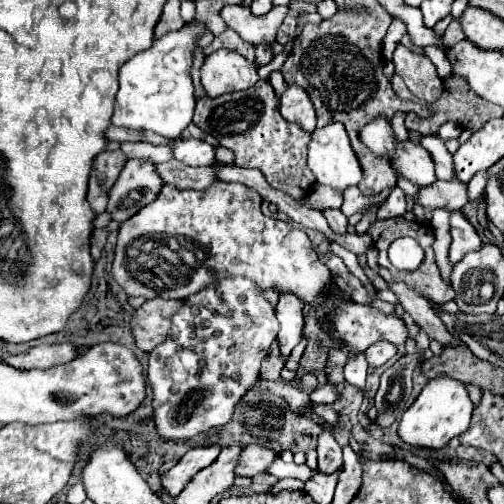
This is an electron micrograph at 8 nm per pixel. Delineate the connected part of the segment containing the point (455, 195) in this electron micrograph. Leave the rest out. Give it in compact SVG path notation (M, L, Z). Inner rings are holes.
M436 181L434 185L422 187L418 201L424 209L444 207L446 211L458 211L468 203L468 185L462 181Z

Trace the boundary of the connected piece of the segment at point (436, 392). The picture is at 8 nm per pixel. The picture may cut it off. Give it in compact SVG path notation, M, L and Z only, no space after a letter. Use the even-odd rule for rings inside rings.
M440 377L432 379L424 385L412 407L402 415L398 423L398 435L404 443L412 447L426 447L426 449L442 449L450 443L450 439L462 435L470 427L470 415L472 415L472 401L468 397L468 391L464 383Z

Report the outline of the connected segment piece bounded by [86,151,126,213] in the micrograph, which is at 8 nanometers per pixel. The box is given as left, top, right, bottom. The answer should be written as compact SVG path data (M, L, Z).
M102 151L94 157L94 165L90 171L90 181L88 181L88 195L86 201L90 203L92 211L102 213L108 203L108 191L118 179L122 167L126 163L126 157L122 151Z

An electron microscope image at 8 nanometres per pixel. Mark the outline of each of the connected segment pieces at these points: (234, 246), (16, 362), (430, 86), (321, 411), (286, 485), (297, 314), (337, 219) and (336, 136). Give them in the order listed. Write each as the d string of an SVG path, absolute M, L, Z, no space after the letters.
M218 181L206 191L162 185L162 191L158 193L158 199L154 199L154 203L148 203L146 207L142 207L142 211L138 211L138 215L126 219L126 223L120 223L118 247L112 263L114 279L130 297L140 295L144 299L182 299L184 295L192 295L208 287L218 277L240 275L256 281L260 289L276 287L280 293L294 291L304 303L322 305L328 321L334 327L332 337L340 339L350 355L364 353L366 347L376 341L390 341L394 345L406 343L406 325L396 313L382 313L374 307L356 305L354 301L346 303L344 299L336 297L330 289L332 273L324 263L320 263L308 235L288 221L264 217L260 211L260 203L260 195L242 183Z
M60 343L60 345L40 345L30 349L22 355L10 355L4 359L10 367L28 371L28 369L50 369L54 365L62 365L74 359L74 345L72 343Z
M398 45L394 51L396 73L404 79L408 89L422 101L434 103L442 95L442 81L436 73L434 63L426 55L416 55L404 45Z
M310 402L309 405L304 407L304 412L307 411L312 411L329 424L336 422L338 419L338 413L333 409L331 404L317 404L315 402Z
M284 478L279 480L269 491L279 493L283 490L303 490L305 482L295 478Z
M282 293L276 305L276 317L280 321L280 333L278 333L280 355L286 357L302 339L302 327L304 327L302 301L294 293Z
M324 209L324 211L322 211L322 215L326 217L326 221L328 221L328 225L332 227L332 231L334 231L334 233L338 233L338 235L346 233L348 219L346 219L346 215L344 215L340 209Z
M330 123L312 133L312 141L308 143L308 167L314 173L318 183L340 189L340 191L360 183L362 167L350 147L350 141L348 141L348 135L346 135L346 129L342 127L342 123Z

